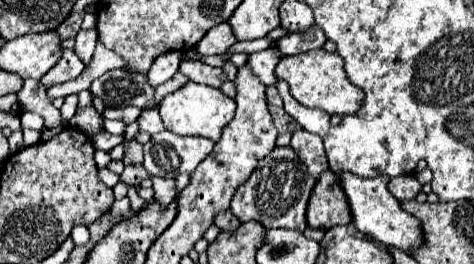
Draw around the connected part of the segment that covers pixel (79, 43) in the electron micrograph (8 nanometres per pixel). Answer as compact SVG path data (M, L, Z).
M80 30L78 36L76 36L74 52L76 52L76 56L84 62L84 66L88 66L90 60L92 60L96 40L98 40L98 32L96 32L96 30Z

